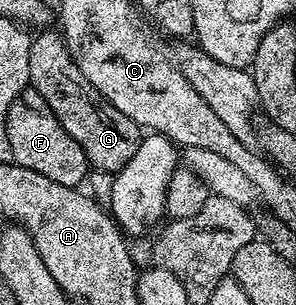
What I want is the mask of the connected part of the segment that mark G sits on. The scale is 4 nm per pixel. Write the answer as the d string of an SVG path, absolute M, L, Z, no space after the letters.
M41 30L29 42L29 82L39 94L43 94L43 102L51 106L51 114L59 118L63 130L79 142L83 154L89 160L90 169L115 174L135 154L142 129L127 114L115 110L111 102L97 92L90 90L76 75L68 76L61 60L68 61L71 53L65 45L65 37L60 31Z

